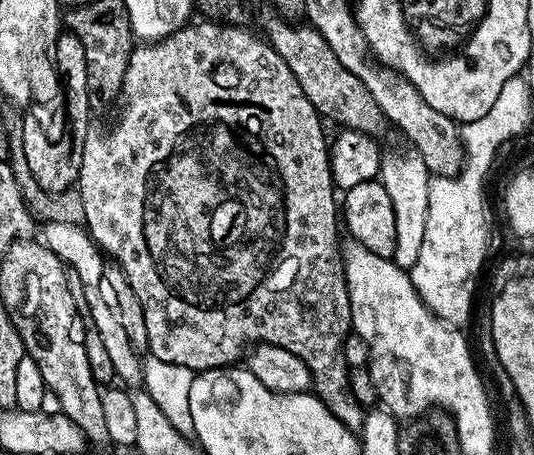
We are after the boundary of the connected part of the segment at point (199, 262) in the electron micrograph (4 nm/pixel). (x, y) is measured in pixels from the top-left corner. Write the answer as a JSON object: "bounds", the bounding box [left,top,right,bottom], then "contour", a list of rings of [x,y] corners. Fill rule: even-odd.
{"bounds":[76,22,365,432],"contour":[[[195,22],[187,23],[185,28],[177,28],[175,32],[166,36],[163,40],[156,40],[153,42],[143,43],[141,46],[135,47],[134,51],[130,53],[130,61],[128,62],[128,70],[124,74],[124,82],[122,83],[122,91],[120,93],[120,107],[116,114],[124,114],[123,108],[132,106],[132,110],[154,110],[154,148],[158,150],[146,150],[146,172],[144,176],[124,176],[122,168],[118,168],[116,180],[112,190],[104,190],[104,164],[108,170],[108,158],[104,158],[106,162],[100,160],[100,154],[104,148],[104,133],[106,128],[102,126],[91,127],[86,139],[84,139],[82,165],[79,167],[79,174],[77,177],[76,187],[84,198],[84,214],[86,215],[85,227],[88,229],[93,241],[102,249],[103,253],[115,256],[117,267],[122,269],[122,272],[128,278],[128,282],[132,286],[132,290],[136,294],[136,298],[140,298],[140,306],[144,310],[144,326],[148,326],[148,352],[149,355],[160,358],[163,362],[175,363],[176,366],[186,366],[195,374],[199,372],[206,372],[209,368],[224,368],[227,366],[234,366],[243,359],[246,347],[255,346],[257,344],[275,344],[277,347],[282,347],[284,350],[291,351],[292,354],[298,355],[303,360],[304,365],[311,372],[311,385],[313,395],[317,396],[319,400],[324,402],[324,406],[328,406],[328,410],[336,417],[343,426],[356,432],[361,429],[363,418],[365,416],[364,407],[356,400],[352,389],[349,385],[350,369],[345,362],[342,354],[342,346],[346,337],[351,335],[352,329],[350,326],[350,299],[348,298],[348,286],[346,285],[346,269],[342,266],[342,258],[340,255],[340,235],[338,236],[338,228],[340,232],[340,204],[334,201],[334,192],[336,193],[336,185],[334,182],[334,175],[330,172],[330,153],[328,151],[328,136],[322,133],[323,117],[314,109],[312,102],[308,102],[308,98],[304,94],[304,90],[300,90],[300,82],[296,82],[296,78],[292,74],[292,70],[288,70],[288,62],[284,62],[284,58],[280,58],[280,54],[276,54],[276,50],[268,43],[261,35],[253,36],[246,28],[237,28],[234,24],[194,24]],[[274,178],[288,178],[288,210],[276,210],[276,222],[242,222],[242,220],[274,220]],[[244,304],[258,304],[258,308],[264,308],[262,312],[254,312],[254,308],[246,308]],[[220,312],[234,312],[232,316],[222,316]]]}

